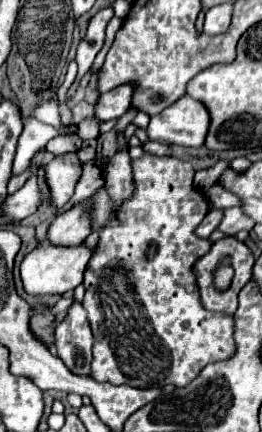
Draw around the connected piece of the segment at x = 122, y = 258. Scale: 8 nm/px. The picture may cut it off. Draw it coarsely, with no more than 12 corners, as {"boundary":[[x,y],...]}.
{"boundary":[[144,152],[134,192],[80,202],[98,246],[90,376],[186,386],[234,354],[192,264],[190,162]]}

